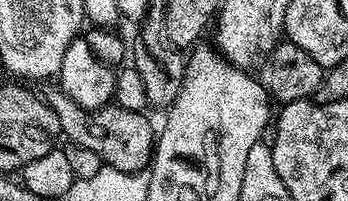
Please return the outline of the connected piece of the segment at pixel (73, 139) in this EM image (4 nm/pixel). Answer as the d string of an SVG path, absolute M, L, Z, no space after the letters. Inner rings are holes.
M53 88L46 94L46 101L58 116L60 134L68 137L67 141L74 146L90 148L90 152L98 152L98 156L105 164L118 168L124 172L145 171L156 153L157 127L147 113L130 108L122 108L115 104L100 106L97 110L87 110L64 94L59 88Z

